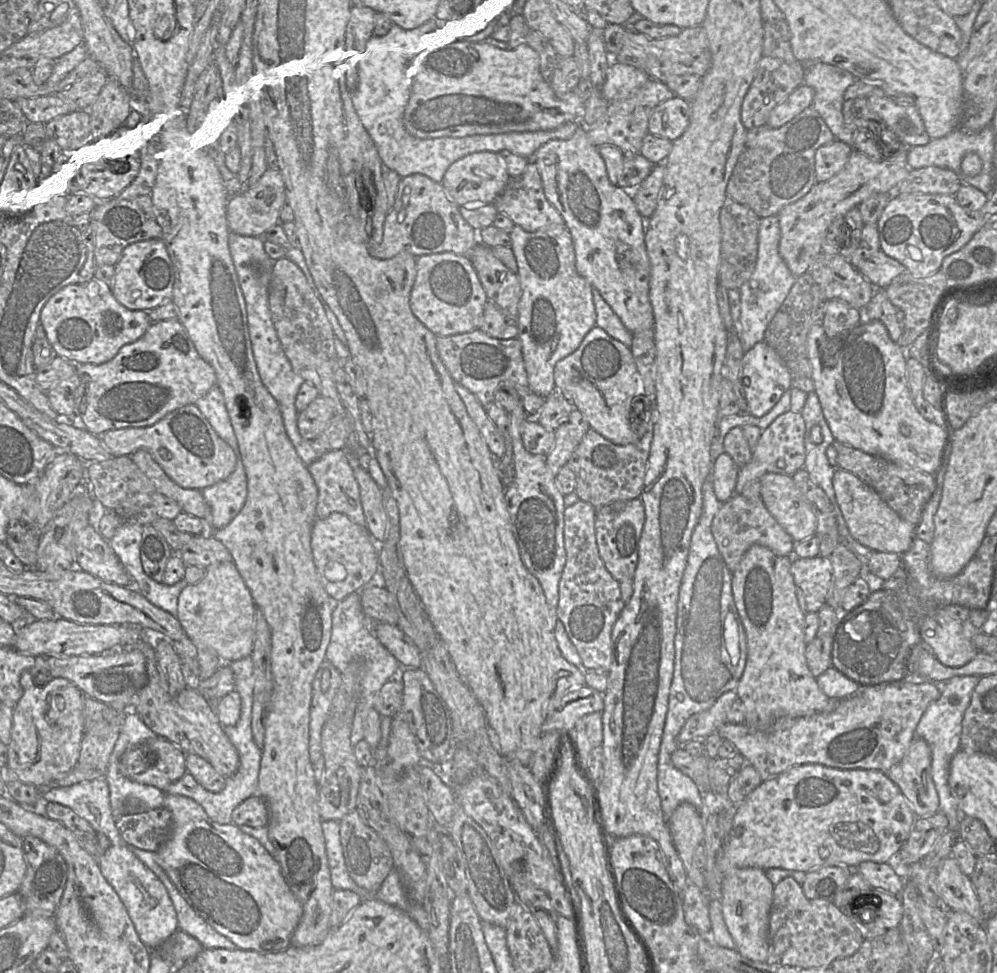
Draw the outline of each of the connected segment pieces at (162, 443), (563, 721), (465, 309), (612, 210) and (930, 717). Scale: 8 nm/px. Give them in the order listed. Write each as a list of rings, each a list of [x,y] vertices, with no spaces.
[[[195,404],[169,413],[152,426],[111,430],[99,436],[113,456],[131,456],[138,450],[149,453],[167,476],[186,489],[202,490],[225,480],[235,469],[237,456],[223,441]]]
[[[593,690],[591,696],[580,698],[550,713],[542,724],[541,732],[559,731],[563,733],[570,731],[583,716],[602,712],[603,708],[604,694]]]
[[[440,252],[418,256],[417,273],[410,294],[410,307],[417,319],[436,336],[462,334],[479,329],[483,321],[484,307],[489,301],[475,268],[466,255]]]
[[[581,124],[569,139],[550,140],[541,145],[530,160],[539,171],[546,198],[563,217],[571,234],[577,272],[609,304],[629,332],[636,335],[652,329],[654,314],[649,297],[650,261],[645,245],[647,219],[639,213],[629,189],[610,181],[598,146],[588,140]]]
[[[969,675],[955,676],[946,681],[935,683],[941,696],[928,706],[916,728],[915,738],[925,740],[932,752],[932,776],[940,799],[940,811],[949,820],[948,829],[957,829],[962,818],[948,785],[950,763],[953,756],[961,749],[963,717],[980,678],[979,676]]]

